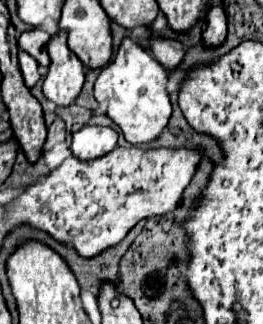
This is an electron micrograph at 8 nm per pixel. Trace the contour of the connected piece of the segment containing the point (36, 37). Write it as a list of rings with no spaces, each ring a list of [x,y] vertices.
[[[29,30],[29,32],[23,32],[19,38],[17,38],[17,46],[19,50],[31,54],[39,66],[49,66],[49,54],[47,54],[47,44],[49,44],[51,36],[43,30]]]

